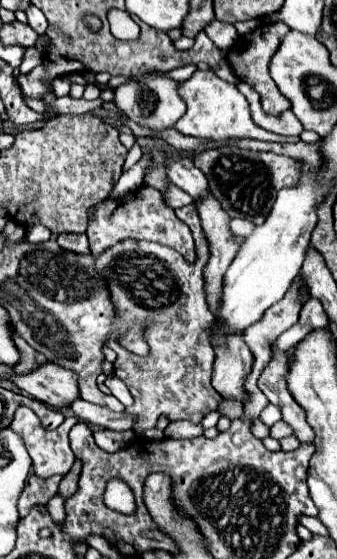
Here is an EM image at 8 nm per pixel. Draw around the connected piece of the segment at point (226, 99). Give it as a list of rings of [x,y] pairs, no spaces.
[[[196,70],[188,80],[178,84],[178,94],[186,102],[188,110],[176,122],[175,128],[186,136],[200,136],[208,140],[228,140],[228,138],[256,138],[256,140],[266,140],[266,142],[298,142],[300,140],[298,136],[276,136],[256,126],[250,118],[250,104],[244,98],[244,94],[240,94],[240,90],[234,84],[220,80],[210,70],[206,72]]]

